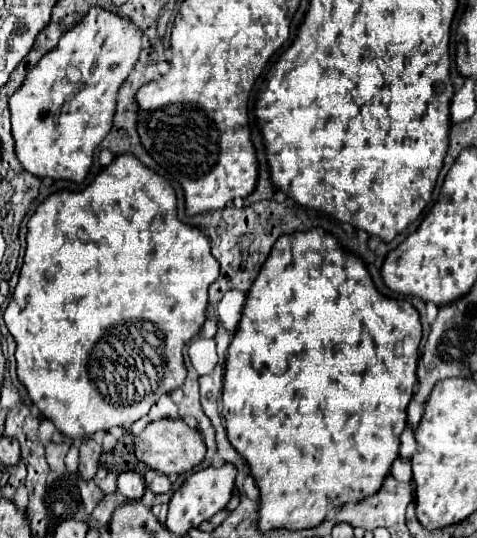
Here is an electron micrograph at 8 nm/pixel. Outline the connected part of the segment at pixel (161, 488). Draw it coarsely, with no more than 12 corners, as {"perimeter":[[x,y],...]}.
{"perimeter":[[158,474],[150,482],[156,494],[170,492],[172,482],[168,476]]}

